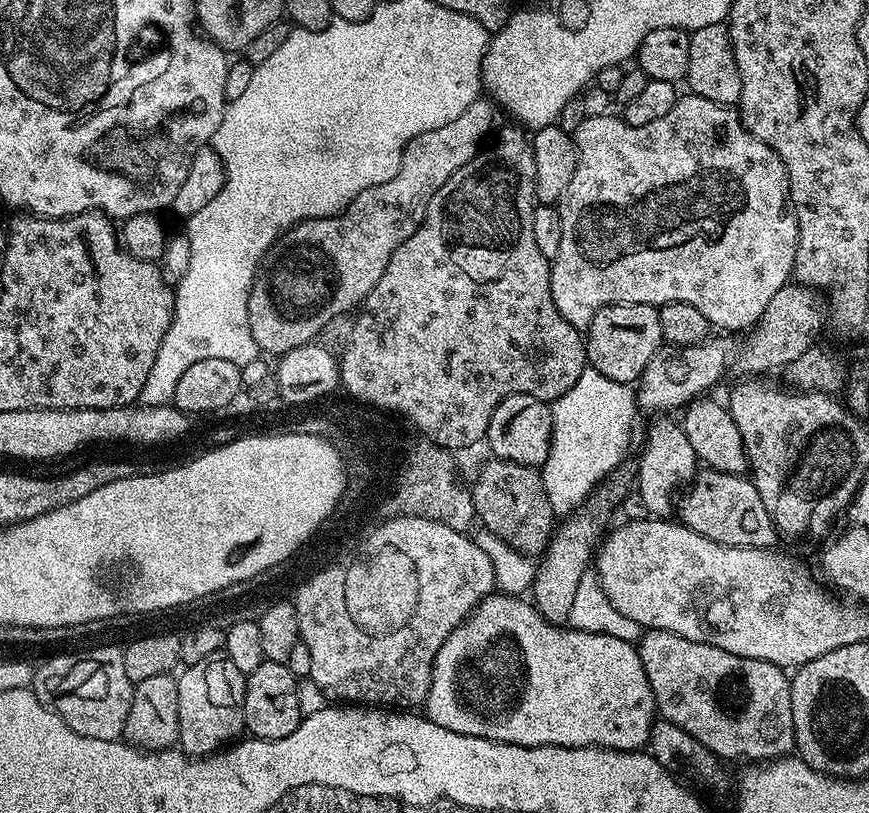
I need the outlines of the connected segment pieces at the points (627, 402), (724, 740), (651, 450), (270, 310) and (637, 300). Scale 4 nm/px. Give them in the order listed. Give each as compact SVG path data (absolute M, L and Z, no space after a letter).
M590 366L557 400L551 401L552 445L542 466L544 489L552 503L553 513L571 514L591 496L596 485L625 463L628 443L632 440L632 423L638 405L636 392Z
M666 630L645 631L638 641L638 651L659 715L674 722L674 726L682 726L686 734L702 742L702 746L708 747L722 761L767 762L779 760L795 749L794 714L790 706L792 681L785 669L770 662L718 650L718 646L690 642L676 632Z
M672 418L653 419L656 421L649 426L648 437L644 440L645 448L640 456L640 469L637 467L634 472L634 484L642 502L646 502L649 513L656 518L667 517L671 508L673 511L674 497L698 471L698 461L694 454L694 446L690 446L690 438L686 438L683 427L677 421L675 424L668 419Z
M476 99L462 110L462 114L458 114L458 118L454 118L454 122L438 126L438 130L426 130L426 134L418 134L418 138L411 140L404 147L398 174L394 174L390 182L378 182L378 186L362 190L362 194L358 194L358 198L354 198L354 202L350 202L350 206L337 216L303 220L281 234L269 248L248 291L248 325L261 353L273 352L273 357L279 358L298 346L311 344L319 337L316 335L323 328L330 327L339 316L359 309L370 290L378 286L378 278L382 278L386 262L390 262L390 254L394 254L394 250L398 250L398 246L402 246L402 242L418 230L430 206L430 198L434 198L434 194L438 194L438 190L442 190L442 186L446 186L446 182L455 172L462 170L466 162L473 160L485 141L493 135L497 127L496 112L497 105L491 99Z
M681 95L670 114L665 114L646 126L630 126L619 115L612 115L586 116L574 133L576 169L574 178L570 178L566 194L558 202L562 218L562 246L558 246L558 258L552 264L552 297L558 314L562 314L562 318L566 318L570 326L587 330L590 322L594 322L594 314L611 304L659 306L686 302L686 306L694 306L698 314L706 317L713 329L727 330L729 333L740 332L743 328L751 329L762 318L770 298L793 279L792 267L798 246L798 226L788 203L788 175L778 154L774 154L774 150L766 146L766 142L754 138L754 134L746 130L735 107L710 102L710 98Z

